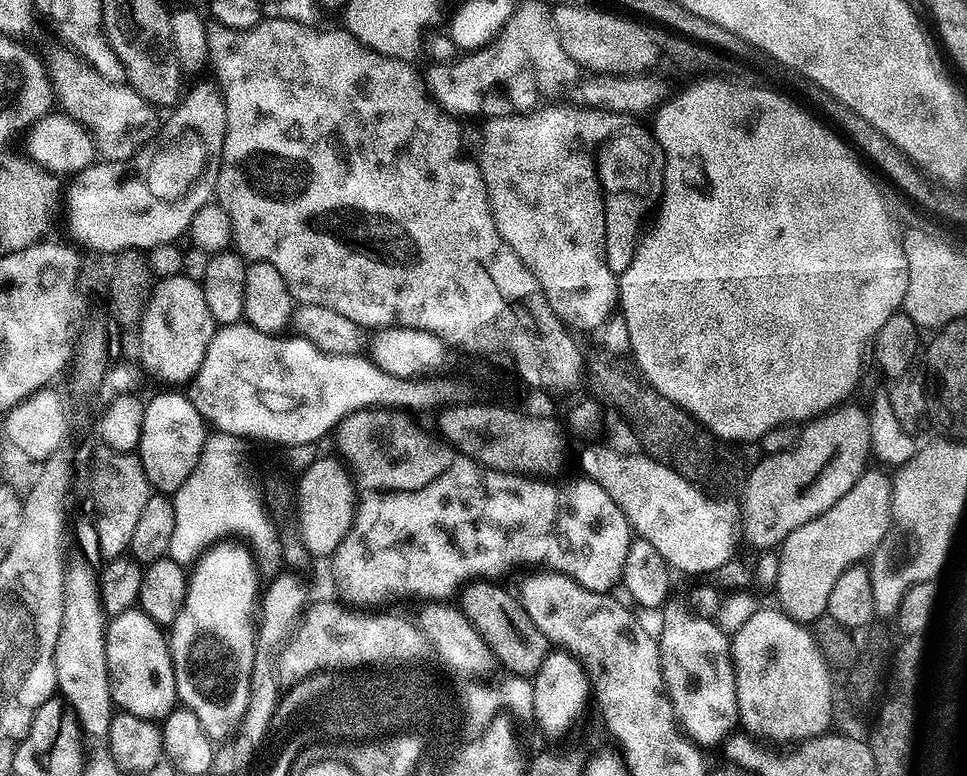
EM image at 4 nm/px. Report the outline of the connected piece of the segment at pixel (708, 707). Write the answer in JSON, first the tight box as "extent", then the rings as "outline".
{"extent":[660,607,734,750],"outline":[[[687,607],[672,612],[664,620],[660,628],[660,654],[661,682],[663,694],[671,705],[671,712],[675,716],[675,723],[688,740],[701,749],[708,750],[711,744],[723,745],[728,740],[734,728],[734,708],[731,703],[723,704],[720,701],[720,647],[725,647],[726,632],[716,625],[715,619],[698,616]]]}

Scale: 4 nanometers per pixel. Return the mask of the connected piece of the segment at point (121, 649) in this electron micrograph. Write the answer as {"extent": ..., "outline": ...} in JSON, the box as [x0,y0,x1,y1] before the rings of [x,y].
{"extent":[104,607,178,722],"outline":[[[134,607],[107,621],[104,641],[113,705],[121,712],[138,714],[138,718],[163,722],[178,706],[172,652],[168,648],[169,637],[165,629],[153,622],[145,612],[141,612],[139,607]]]}

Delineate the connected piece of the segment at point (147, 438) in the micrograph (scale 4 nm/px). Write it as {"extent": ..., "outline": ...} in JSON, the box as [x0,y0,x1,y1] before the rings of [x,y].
{"extent":[138,390,206,494],"outline":[[[160,390],[156,397],[144,406],[142,418],[142,438],[138,455],[142,462],[142,470],[146,470],[146,478],[153,489],[160,494],[175,494],[190,478],[194,466],[204,449],[206,439],[206,422],[198,410],[188,401],[187,395],[180,390]]]}

